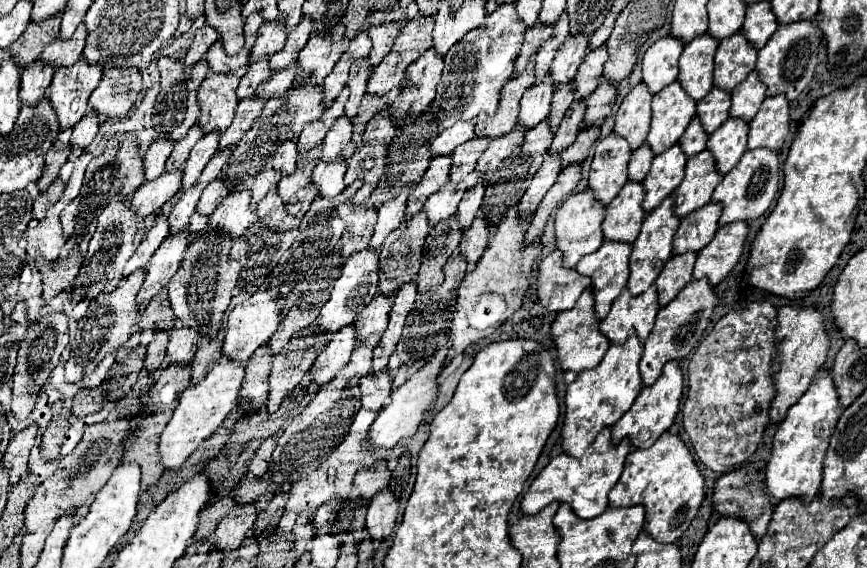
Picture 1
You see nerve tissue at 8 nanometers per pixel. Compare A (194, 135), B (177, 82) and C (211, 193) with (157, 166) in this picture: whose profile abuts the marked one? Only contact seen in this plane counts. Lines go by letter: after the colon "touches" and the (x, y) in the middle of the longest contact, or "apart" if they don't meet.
A: touches (168, 157)
B: touches (167, 137)
C: apart

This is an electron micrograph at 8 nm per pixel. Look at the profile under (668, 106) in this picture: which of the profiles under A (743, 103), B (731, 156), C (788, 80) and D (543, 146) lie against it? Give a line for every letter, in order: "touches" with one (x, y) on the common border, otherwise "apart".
A: apart
B: apart
C: apart
D: apart

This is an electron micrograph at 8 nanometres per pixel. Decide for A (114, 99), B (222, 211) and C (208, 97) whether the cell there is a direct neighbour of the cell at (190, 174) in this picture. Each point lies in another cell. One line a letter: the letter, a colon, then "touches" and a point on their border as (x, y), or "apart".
A: apart
B: apart
C: touches (213, 130)

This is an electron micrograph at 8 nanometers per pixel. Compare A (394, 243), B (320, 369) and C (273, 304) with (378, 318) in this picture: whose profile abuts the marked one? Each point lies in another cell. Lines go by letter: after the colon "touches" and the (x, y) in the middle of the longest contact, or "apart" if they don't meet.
A: touches (386, 294)
B: touches (355, 331)
C: apart

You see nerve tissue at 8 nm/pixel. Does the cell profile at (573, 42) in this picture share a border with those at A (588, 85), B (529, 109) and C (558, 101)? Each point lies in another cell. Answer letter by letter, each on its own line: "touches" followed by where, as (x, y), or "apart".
A: touches (579, 65)
B: touches (552, 79)
C: touches (563, 83)

